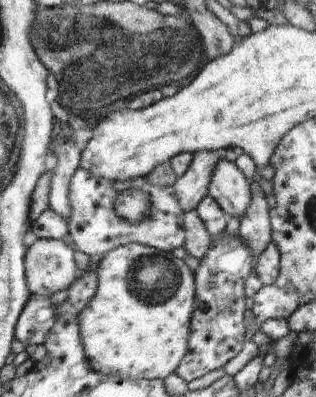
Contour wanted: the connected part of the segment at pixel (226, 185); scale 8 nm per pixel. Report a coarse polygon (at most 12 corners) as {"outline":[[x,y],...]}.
{"outline":[[219,160],[211,196],[229,217],[243,218],[251,181],[234,162]]}

